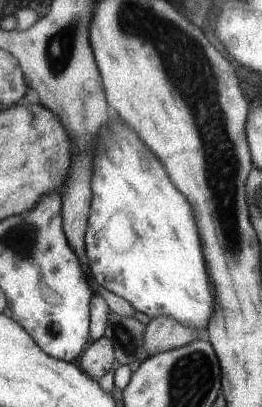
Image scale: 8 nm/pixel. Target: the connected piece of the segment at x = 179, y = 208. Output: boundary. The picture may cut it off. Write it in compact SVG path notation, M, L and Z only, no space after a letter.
M111 123L109 127L105 125L101 133L101 153L92 169L91 189L95 191L95 203L91 203L85 232L87 261L94 281L129 301L136 311L147 317L171 315L183 323L183 327L199 327L205 334L214 315L214 292L207 275L206 256L193 204L175 187L158 156L143 145L131 129L123 123Z

